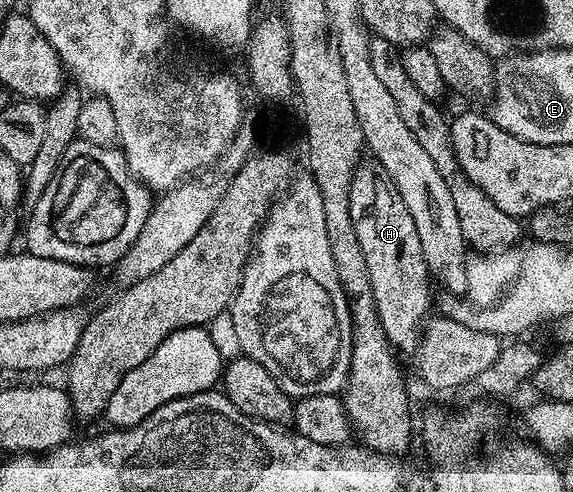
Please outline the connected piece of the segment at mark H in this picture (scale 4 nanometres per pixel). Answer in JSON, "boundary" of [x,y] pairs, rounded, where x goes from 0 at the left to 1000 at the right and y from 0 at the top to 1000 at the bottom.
{"boundary":[[[632,325],[616,352],[613,453],[620,453],[620,480],[627,484],[627,502],[634,502],[634,526],[640,526],[640,559],[647,559],[647,600],[654,600],[661,657],[668,657],[668,673],[688,711],[702,709],[709,722],[719,720],[750,642],[752,557],[738,526],[738,500],[724,472],[717,429],[703,421],[703,404],[696,404],[682,356],[668,348],[660,327]]]}

